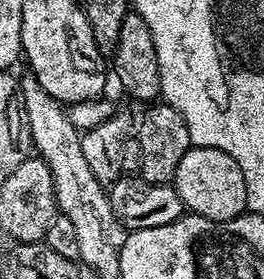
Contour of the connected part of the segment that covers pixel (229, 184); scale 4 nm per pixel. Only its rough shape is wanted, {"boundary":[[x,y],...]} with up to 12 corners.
{"boundary":[[190,147],[172,185],[199,218],[236,219],[248,205],[234,157]]}

